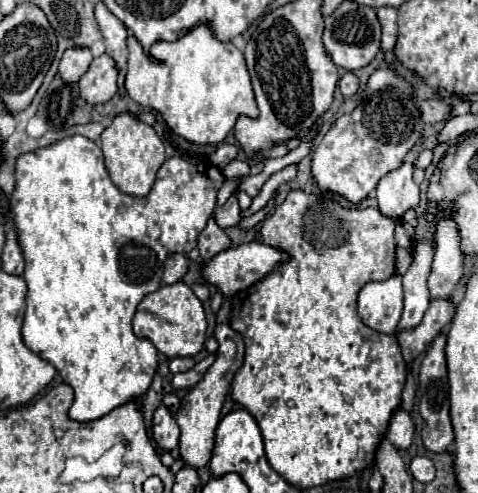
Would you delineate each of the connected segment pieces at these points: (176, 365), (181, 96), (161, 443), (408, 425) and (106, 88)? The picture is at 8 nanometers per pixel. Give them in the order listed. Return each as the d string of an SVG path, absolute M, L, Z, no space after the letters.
M176 357L170 361L170 371L172 373L182 373L182 371L188 371L190 367L194 367L196 361L194 357Z
M196 25L176 41L156 41L148 55L136 37L128 37L128 51L128 95L160 111L176 135L200 145L220 143L232 131L238 115L258 117L244 55L234 43L218 41L208 25Z
M160 405L154 411L152 435L154 435L154 441L158 443L158 447L162 447L164 451L172 451L178 447L178 437L180 437L178 423L176 423L174 415L164 405Z
M398 409L388 425L386 439L396 447L396 449L410 449L412 439L414 439L414 421L412 415L406 409Z
M106 53L96 57L88 67L88 71L78 81L82 99L92 105L110 101L118 89L116 79L118 79L118 69L114 59Z

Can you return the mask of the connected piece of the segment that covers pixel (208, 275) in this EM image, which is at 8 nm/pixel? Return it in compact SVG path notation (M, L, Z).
M252 241L252 243L244 243L238 247L230 247L222 253L218 253L212 261L206 263L206 269L202 271L204 279L210 281L212 285L216 285L224 295L236 295L242 289L252 287L254 283L258 283L264 275L276 271L280 267L280 263L288 263L290 255L284 249L266 245L262 241Z

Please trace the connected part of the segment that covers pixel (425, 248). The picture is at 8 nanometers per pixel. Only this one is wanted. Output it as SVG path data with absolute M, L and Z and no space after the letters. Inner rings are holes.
M420 241L414 249L414 263L410 265L408 273L404 275L404 311L398 323L398 331L414 329L420 325L428 305L430 305L430 293L428 293L428 273L432 265L434 249L430 241Z

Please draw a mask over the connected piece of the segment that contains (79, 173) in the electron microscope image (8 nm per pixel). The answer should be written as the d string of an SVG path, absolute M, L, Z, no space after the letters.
M70 135L70 137L64 137L64 139L48 145L48 147L18 155L14 177L16 177L16 185L14 185L14 191L12 191L12 197L10 197L10 209L14 213L14 227L16 227L16 233L18 233L18 245L20 245L22 255L24 255L24 281L28 285L26 313L24 313L24 327L22 327L24 343L38 357L52 363L56 367L56 371L60 373L64 383L72 385L74 403L68 411L70 419L74 419L74 421L100 419L102 415L110 413L114 407L120 407L122 403L128 403L130 399L140 399L148 391L152 377L156 373L156 367L158 367L158 351L156 351L156 347L152 345L150 339L136 337L134 331L132 331L132 317L136 313L136 305L148 293L156 291L162 285L162 267L164 267L164 261L166 261L168 255L173 253L187 254L196 247L198 235L206 227L206 221L216 207L216 195L218 195L218 189L224 185L226 175L222 173L220 167L216 167L212 163L190 163L182 157L170 157L158 169L156 183L154 183L154 187L150 189L148 195L144 195L144 197L126 195L112 183L112 179L110 179L110 175L104 167L102 149L84 135Z

